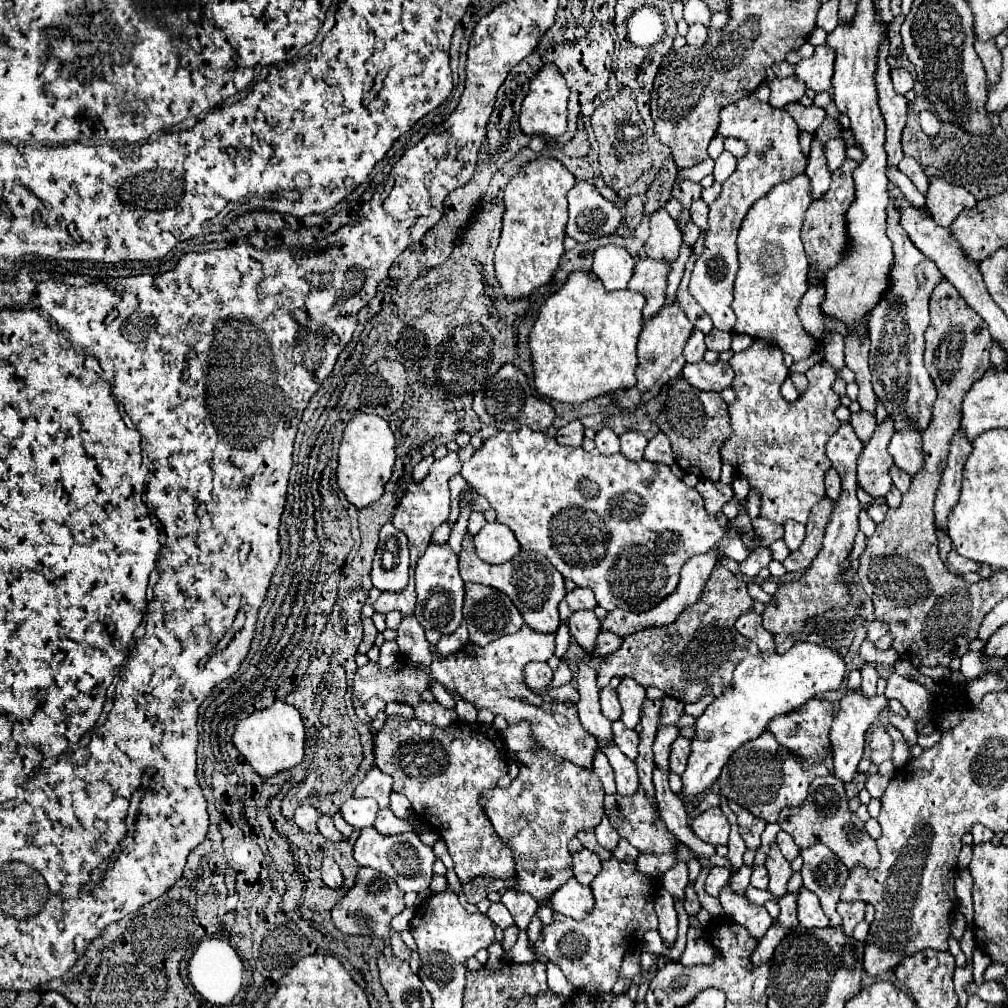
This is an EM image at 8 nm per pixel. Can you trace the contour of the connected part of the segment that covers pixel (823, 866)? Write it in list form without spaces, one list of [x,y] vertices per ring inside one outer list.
[[[815,843],[801,851],[803,855],[803,885],[817,893],[821,907],[831,921],[831,927],[841,925],[841,915],[837,915],[835,905],[839,903],[839,893],[847,881],[849,869],[837,859],[837,855],[823,843]]]

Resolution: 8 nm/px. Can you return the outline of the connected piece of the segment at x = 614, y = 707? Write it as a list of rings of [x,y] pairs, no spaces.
[[[605,687],[601,689],[601,713],[609,719],[609,721],[617,721],[621,719],[621,705],[617,701],[617,691],[613,687]]]

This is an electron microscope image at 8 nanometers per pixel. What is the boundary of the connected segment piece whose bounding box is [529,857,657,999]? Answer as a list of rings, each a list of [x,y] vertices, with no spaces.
[[[615,857],[603,861],[603,869],[593,879],[591,889],[595,895],[595,907],[585,921],[553,913],[553,923],[541,929],[541,939],[531,943],[529,949],[553,961],[575,989],[597,999],[611,993],[619,977],[623,955],[633,945],[639,945],[645,931],[657,929],[657,915],[653,911],[655,887],[647,881],[647,875],[637,873],[635,863],[623,863]]]

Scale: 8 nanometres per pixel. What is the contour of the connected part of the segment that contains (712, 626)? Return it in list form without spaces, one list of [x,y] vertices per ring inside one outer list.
[[[717,565],[701,593],[701,599],[685,609],[675,623],[665,627],[641,629],[623,639],[623,645],[601,659],[597,671],[597,687],[609,685],[613,677],[633,677],[643,687],[659,687],[667,697],[683,703],[695,703],[703,695],[723,695],[733,681],[733,671],[749,653],[757,655],[757,647],[735,629],[735,621],[753,609],[747,595],[747,583]]]

